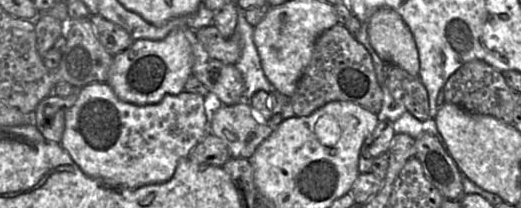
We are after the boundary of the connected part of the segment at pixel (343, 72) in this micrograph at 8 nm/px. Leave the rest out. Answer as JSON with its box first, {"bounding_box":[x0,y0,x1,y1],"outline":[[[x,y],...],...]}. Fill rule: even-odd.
{"bounding_box":[291,23,382,117],"outline":[[[337,23],[318,37],[310,62],[291,96],[291,105],[299,117],[309,116],[333,101],[352,102],[377,115],[382,108],[382,100],[371,55],[345,25]]]}

